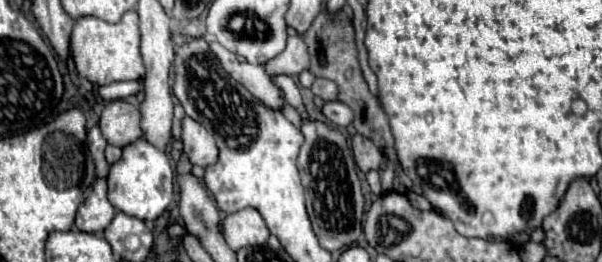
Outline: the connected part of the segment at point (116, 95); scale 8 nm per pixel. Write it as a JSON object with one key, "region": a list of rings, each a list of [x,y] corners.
{"region":[[[137,79],[137,81],[127,81],[127,83],[111,83],[111,85],[105,85],[105,87],[99,87],[99,95],[107,101],[113,101],[113,99],[127,99],[129,95],[135,95],[139,91],[139,83],[143,81]]]}

